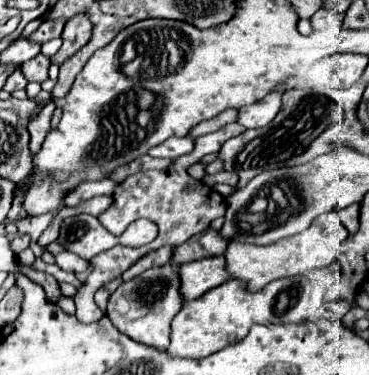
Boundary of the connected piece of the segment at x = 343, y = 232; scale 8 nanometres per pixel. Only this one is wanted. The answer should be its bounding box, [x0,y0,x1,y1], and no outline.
[225,211,347,291]

